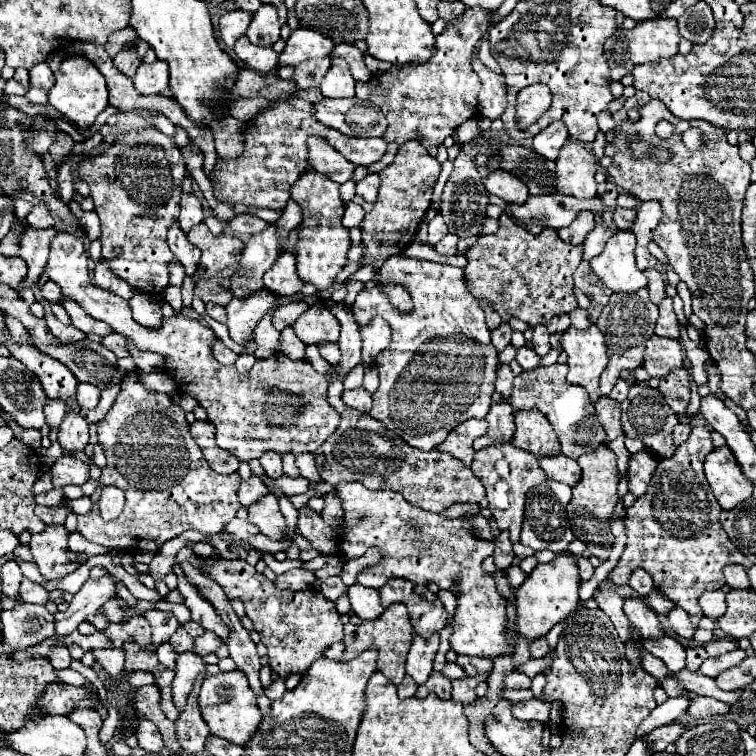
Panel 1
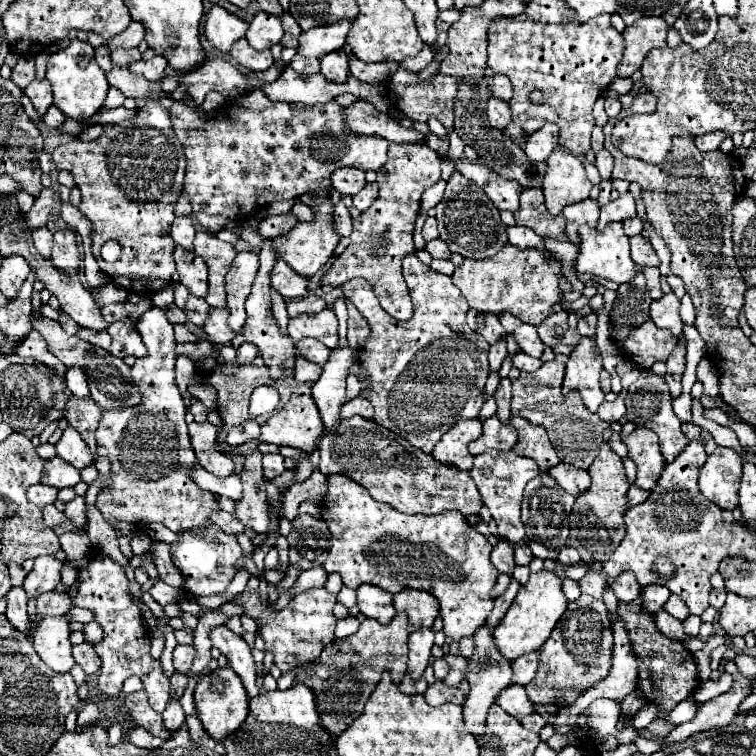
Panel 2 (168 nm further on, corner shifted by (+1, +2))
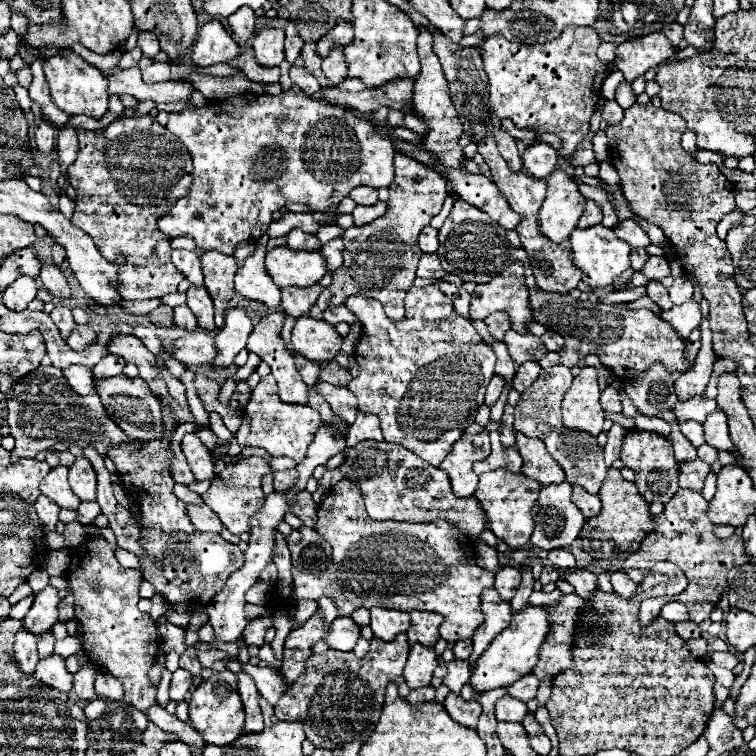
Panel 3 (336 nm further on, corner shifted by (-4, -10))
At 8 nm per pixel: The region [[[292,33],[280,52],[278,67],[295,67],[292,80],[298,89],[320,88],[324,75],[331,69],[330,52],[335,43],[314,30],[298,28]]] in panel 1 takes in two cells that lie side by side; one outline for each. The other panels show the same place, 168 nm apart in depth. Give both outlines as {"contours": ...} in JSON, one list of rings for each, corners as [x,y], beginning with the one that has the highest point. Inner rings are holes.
{"contours":[[[[298,28],[292,33],[286,41],[285,49],[280,52],[278,67],[296,67],[300,62],[325,58],[330,56],[331,49],[335,47],[331,38],[314,32],[314,30]]],[[[314,58],[305,62],[300,62],[299,66],[294,68],[294,76],[292,80],[296,82],[296,86],[301,90],[309,90],[309,88],[320,88],[324,75],[331,69],[332,58]]]]}

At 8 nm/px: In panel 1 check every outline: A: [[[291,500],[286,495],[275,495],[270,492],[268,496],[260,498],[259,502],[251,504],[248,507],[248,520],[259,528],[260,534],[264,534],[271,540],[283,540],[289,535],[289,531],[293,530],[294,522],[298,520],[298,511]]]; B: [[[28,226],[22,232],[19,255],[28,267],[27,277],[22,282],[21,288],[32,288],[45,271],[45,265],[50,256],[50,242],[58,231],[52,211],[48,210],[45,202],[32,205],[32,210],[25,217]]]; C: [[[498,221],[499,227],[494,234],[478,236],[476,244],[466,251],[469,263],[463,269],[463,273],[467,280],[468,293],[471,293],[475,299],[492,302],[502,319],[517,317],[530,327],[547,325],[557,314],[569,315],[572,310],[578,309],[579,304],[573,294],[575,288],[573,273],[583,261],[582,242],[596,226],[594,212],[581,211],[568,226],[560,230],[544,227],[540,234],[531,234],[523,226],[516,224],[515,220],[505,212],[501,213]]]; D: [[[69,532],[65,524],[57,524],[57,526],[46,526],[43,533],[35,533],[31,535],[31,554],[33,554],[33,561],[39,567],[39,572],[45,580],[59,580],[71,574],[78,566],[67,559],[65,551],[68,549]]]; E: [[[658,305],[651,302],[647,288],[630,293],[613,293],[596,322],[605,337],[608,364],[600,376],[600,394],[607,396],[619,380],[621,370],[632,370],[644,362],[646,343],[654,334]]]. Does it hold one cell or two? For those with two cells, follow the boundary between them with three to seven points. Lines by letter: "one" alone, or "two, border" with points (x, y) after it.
A: two, border (277, 496), (277, 502), (280, 512), (285, 519), (287, 530)
B: two, border (28, 226), (33, 225), (36, 228), (54, 227)
C: two, border (557, 230), (556, 233), (564, 241), (571, 244), (581, 244)
D: one
E: one

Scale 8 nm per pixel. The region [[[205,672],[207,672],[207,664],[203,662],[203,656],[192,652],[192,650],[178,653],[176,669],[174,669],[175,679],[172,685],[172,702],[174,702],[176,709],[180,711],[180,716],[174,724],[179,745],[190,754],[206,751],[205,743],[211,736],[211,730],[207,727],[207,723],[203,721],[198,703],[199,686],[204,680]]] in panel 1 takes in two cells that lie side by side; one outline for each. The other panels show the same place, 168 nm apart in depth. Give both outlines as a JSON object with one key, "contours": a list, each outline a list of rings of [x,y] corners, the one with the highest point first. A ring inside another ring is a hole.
{"contours":[[[[192,650],[178,653],[172,685],[172,702],[176,709],[183,711],[191,689],[196,686],[198,677],[206,675],[205,672],[207,672],[207,664],[203,662],[203,656]]],[[[204,676],[198,677],[196,686],[191,689],[186,700],[186,706],[183,707],[183,711],[180,711],[180,716],[174,723],[179,745],[190,754],[206,751],[205,743],[211,736],[211,730],[207,727],[207,723],[203,721],[198,703],[199,686],[203,680]]]]}

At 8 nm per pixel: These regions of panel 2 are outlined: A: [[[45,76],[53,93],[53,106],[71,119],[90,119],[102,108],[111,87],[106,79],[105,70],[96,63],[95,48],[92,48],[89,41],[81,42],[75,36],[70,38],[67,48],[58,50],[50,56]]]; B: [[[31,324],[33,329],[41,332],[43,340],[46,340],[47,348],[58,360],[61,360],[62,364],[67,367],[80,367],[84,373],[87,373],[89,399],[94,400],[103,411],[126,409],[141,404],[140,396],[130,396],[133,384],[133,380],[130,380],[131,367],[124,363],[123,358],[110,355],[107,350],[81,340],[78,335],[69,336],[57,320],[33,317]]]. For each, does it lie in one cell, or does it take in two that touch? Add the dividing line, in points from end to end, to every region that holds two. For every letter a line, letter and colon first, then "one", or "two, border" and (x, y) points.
A: one
B: one

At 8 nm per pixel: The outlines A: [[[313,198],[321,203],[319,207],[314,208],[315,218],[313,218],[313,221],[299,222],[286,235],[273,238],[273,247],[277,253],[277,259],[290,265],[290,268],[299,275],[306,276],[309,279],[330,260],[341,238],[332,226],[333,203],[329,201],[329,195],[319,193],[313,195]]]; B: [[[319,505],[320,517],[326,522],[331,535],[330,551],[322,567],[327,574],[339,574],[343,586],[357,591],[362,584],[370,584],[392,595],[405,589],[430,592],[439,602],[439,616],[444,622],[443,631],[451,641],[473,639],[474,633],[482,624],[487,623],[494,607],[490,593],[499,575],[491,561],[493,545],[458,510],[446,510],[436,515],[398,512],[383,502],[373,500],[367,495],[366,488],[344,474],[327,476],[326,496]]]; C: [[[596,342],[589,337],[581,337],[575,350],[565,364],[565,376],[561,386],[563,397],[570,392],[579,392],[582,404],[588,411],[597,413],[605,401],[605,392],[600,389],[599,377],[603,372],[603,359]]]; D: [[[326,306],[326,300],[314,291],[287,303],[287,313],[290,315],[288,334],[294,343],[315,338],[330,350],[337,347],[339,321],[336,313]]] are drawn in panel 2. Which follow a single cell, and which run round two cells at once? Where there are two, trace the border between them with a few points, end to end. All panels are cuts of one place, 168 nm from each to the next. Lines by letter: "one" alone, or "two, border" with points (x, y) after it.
A: one
B: one
C: one
D: two, border (326, 308), (317, 312), (300, 312), (290, 317)

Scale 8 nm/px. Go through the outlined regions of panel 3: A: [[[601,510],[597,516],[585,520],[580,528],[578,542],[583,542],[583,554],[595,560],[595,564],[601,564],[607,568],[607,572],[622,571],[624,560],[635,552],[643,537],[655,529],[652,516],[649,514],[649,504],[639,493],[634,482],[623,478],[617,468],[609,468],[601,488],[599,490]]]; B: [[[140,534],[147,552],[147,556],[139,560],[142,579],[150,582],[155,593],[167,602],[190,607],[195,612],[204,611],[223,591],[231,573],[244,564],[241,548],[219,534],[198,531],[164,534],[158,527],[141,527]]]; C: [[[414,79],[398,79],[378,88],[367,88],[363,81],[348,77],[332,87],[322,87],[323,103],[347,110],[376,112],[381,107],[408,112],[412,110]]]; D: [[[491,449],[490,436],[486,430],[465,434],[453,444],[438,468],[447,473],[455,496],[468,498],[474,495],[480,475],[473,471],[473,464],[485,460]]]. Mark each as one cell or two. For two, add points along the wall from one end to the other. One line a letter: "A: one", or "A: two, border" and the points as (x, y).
A: one
B: one
C: one
D: one

